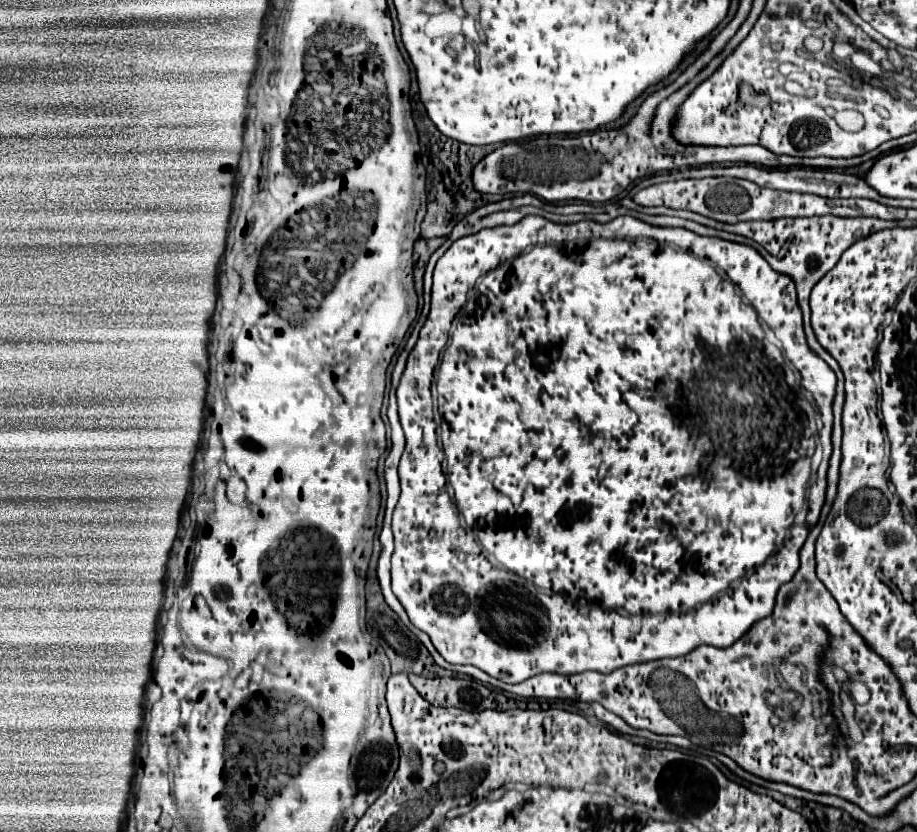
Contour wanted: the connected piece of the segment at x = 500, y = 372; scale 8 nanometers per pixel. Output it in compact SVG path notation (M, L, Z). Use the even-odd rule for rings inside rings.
M525 216L525 218L523 218L523 220L521 220L521 222L517 222L517 224L513 224L513 226L495 226L495 228L485 228L485 230L481 230L481 232L477 232L477 234L469 234L469 236L463 236L463 238L461 238L461 240L455 240L455 242L453 242L453 246L451 246L451 248L449 248L449 250L447 250L447 252L445 252L445 254L443 254L443 256L441 256L441 258L439 258L439 262L437 262L437 266L435 266L435 272L433 272L433 294L431 294L431 312L429 312L429 316L427 316L427 322L425 322L425 324L423 324L423 328L421 328L421 334L419 334L419 340L417 340L417 344L415 344L415 348L413 348L413 350L411 350L411 354L409 354L409 358L407 358L407 366L405 366L405 372L403 372L403 376L401 376L401 382L399 382L399 388L397 388L397 402L399 402L399 418L401 418L401 426L403 426L403 430L405 430L405 438L407 438L407 446L405 446L405 452L403 452L403 462L401 462L401 464L399 464L399 478L401 478L401 498L399 498L399 502L397 502L397 508L395 508L395 512L393 512L393 536L395 536L395 552L393 552L393 568L391 568L391 576L393 576L393 592L395 592L395 596L397 596L397 598L399 598L399 602L401 602L401 604L403 604L403 608L405 608L405 612L407 612L407 614L409 614L409 620L411 620L411 624L413 624L413 626L417 626L417 628L419 628L419 630L423 630L423 632L425 632L425 634L429 634L429 638L431 638L431 642L433 642L433 646L435 646L435 648L437 648L437 652L439 652L439 654L441 654L441 656L443 656L443 658L445 658L445 660L447 660L447 662L449 662L449 664L471 664L471 666L477 666L477 668L481 668L481 670L483 670L483 672L487 672L487 674L489 674L489 676L493 676L493 678L499 678L499 680L503 680L503 682L509 682L509 684L517 684L517 682L523 682L523 680L527 680L527 678L531 678L531 676L535 676L535 674L541 674L541 672L557 672L557 674L577 674L577 672L585 672L585 670L595 670L595 672L605 672L605 674L607 674L607 672L613 672L613 670L617 670L617 668L623 668L623 666L629 666L629 664L641 664L641 662L651 662L651 660L661 660L661 658L677 658L677 656L683 656L683 654L687 654L687 652L691 652L691 650L693 650L693 648L697 648L697 646L701 646L701 644L709 644L709 646L717 646L717 648L721 648L721 646L731 646L731 644L733 644L733 642L735 642L735 640L739 640L739 638L741 638L741 636L743 636L743 634L745 634L745 632L747 632L747 630L749 630L749 628L751 628L751 626L753 626L753 622L757 622L757 620L763 620L763 618L767 618L767 616L769 616L769 614L771 614L771 612L773 612L773 604L775 604L775 594L777 594L777 590L779 590L779 588L781 588L781 586L783 586L783 584L785 584L785 582L789 582L789 580L791 580L791 578L793 578L793 574L795 574L795 572L797 572L797 568L799 568L799 550L801 550L801 546L803 546L803 542L805 542L805 538L807 538L807 534L809 534L809 528L811 528L811 526L813 526L813 524L817 524L817 520L819 520L819 512L821 512L821 506L823 506L823 504L825 504L825 492L827 492L827 468L829 468L829 458L831 458L831 452L833 452L833 444L831 444L831 428L833 428L833 412L831 412L831 402L833 402L833 396L835 396L835 382L837 382L837 378L835 378L835 372L833 372L833 370L831 370L831 368L829 368L829 366L827 366L827 362L825 362L825 360L821 360L821 358L819 358L819 356L817 356L817 354L815 354L815 352L811 352L811 350L809 350L809 346L807 346L807 338L805 338L805 332L803 332L803 314L801 314L801 308L799 308L799 304L797 304L797 294L795 294L795 288L793 288L793 280L789 280L789 278L787 278L787 276L783 276L783 274L779 274L779 272L775 272L775 270L773 270L773 268L771 268L771 266L769 266L769 264L767 264L767 262L765 262L765 260L763 260L763 256L761 256L761 254L759 254L759 252L757 252L757 250L755 250L755 248L751 248L751 246L747 246L747 244L737 244L737 242L729 242L729 240L721 240L721 238L705 238L705 236L699 236L699 234L695 234L695 232L691 232L691 230L687 230L687 228L659 228L659 226L651 226L651 224L645 224L645 222L641 222L641 220L639 220L639 219L637 219L637 218L634 218L634 217L633 217L633 216L619 216L619 217L617 217L617 218L616 218L616 219L614 219L614 220L613 220L613 222L607 222L607 224L599 224L599 222L589 222L589 220L583 220L583 222L577 222L577 224L553 224L553 222L549 222L549 220L545 220L545 218L541 218L541 216ZM699 256L701 256L701 258L709 258L709 260L713 260L713 262L715 262L715 264L717 264L717 266L719 266L719 268L721 268L721 270L723 270L723 272L725 272L725 274L727 274L727 276L729 276L729 280L731 280L731 282L733 282L733 284L729 284L729 280L727 280L727 278L723 278L723 276L721 276L721 274L717 274L717 270L715 270L715 268L713 268L713 266L711 266L711 264L709 264L709 260L701 260L701 258L699 258ZM475 284L477 284L477 288L475 288L475 294L471 294L471 296L467 296L467 294L469 294L469 290L471 290L471 288L473 288L473 286L475 286ZM735 284L737 284L737 286L739 286L739 288L741 288L741 292L743 292L743 294L745 294L745 296L747 296L747 300L749 300L749 302L751 302L751 304L753 304L753 306L751 306L751 304L743 304L743 298L741 298L741 294L739 294L739 292L737 292L737 286L735 286ZM757 314L759 314L759 320L761 320L761 322L765 322L765 324L767 324L767 326L769 326L769 328L771 328L771 330L773 330L773 332L775 332L775 336L777 336L777 338L779 338L779 340L781 340L781 344L783 344L783 350L785 350L785 354L787 354L787 356L789 356L789 360L791 360L791 362L793 362L793 366L795 366L795 368L797 368L797 370L799 370L799 372L801 372L801 378L803 378L803 388L807 388L807 390L809 390L809 392L813 392L813 398L815 398L815 402L817 402L817 406L819 406L819 414L821 414L821 422L823 422L823 428L821 428L821 432L819 432L819 436L821 436L821 444L823 444L823 462L821 462L821 466L819 466L819 470L817 470L817 478L815 478L815 480L813 480L813 484L811 484L811 456L813 456L813 452L815 452L815 438L817 438L817 426L815 426L815 410L813 410L813 406L811 406L811 404L809 404L809 400L807 400L807 398L805 398L805 396L803 396L803 394L801 394L801 388L799 388L799 386L793 386L793 382L787 382L787 372L785 372L785 368L783 368L783 364L781 364L781 362L775 362L775 360L773 360L773 358L771 358L771 356L769 356L769 354L767 354L767 352L765 352L765 330L763 330L763 326L761 326L761 322L759 322L759 320L757 320ZM433 372L435 372L435 374L437 374L437 376L435 376L435 378L437 378L437 394L439 394L439 396L437 396L437 398L439 398L439 412L441 412L441 416L443 416L443 421L442 421L442 423L441 423L441 424L440 424L440 431L442 431L442 433L441 433L441 437L440 437L440 438L441 438L441 442L442 442L442 446L443 446L443 452L445 452L445 458L446 458L446 460L447 460L447 480L448 480L448 484L451 484L451 488L453 488L453 492L455 492L455 500L453 500L453 498L449 498L449 494L447 494L447 488L443 488L443 482L447 482L447 480L445 480L445 472L443 472L443 468L441 468L441 460L443 460L443 452L441 452L441 448L439 448L439 446L437 446L437 434L435 434L435 428L437 428L437 426L435 426L435 422L433 422L433 412L431 412L431 382L433 382ZM783 390L791 390L791 402L789 402L789 400L787 400L787 398L783 398L783 396L781 396L781 394L779 394L779 392L783 392ZM809 422L811 422L811 426L813 426L813 432L811 432L811 440L805 440L805 424L809 424ZM789 430L793 430L793 436L795 436L795 434L797 434L797 432L799 432L799 434L797 434L797 436L803 436L803 438L801 438L801 440L791 440L791 438L793 438L793 436L791 436L791 432L789 432ZM809 484L811 484L811 496L809 496L809 514L807 514L807 522L805 522L805 524L803 524L803 526L799 526L799 524L795 524L795 512L801 512L801 508L803 508L803 504L805 504L805 500L807 500L807 492L809 492Z

